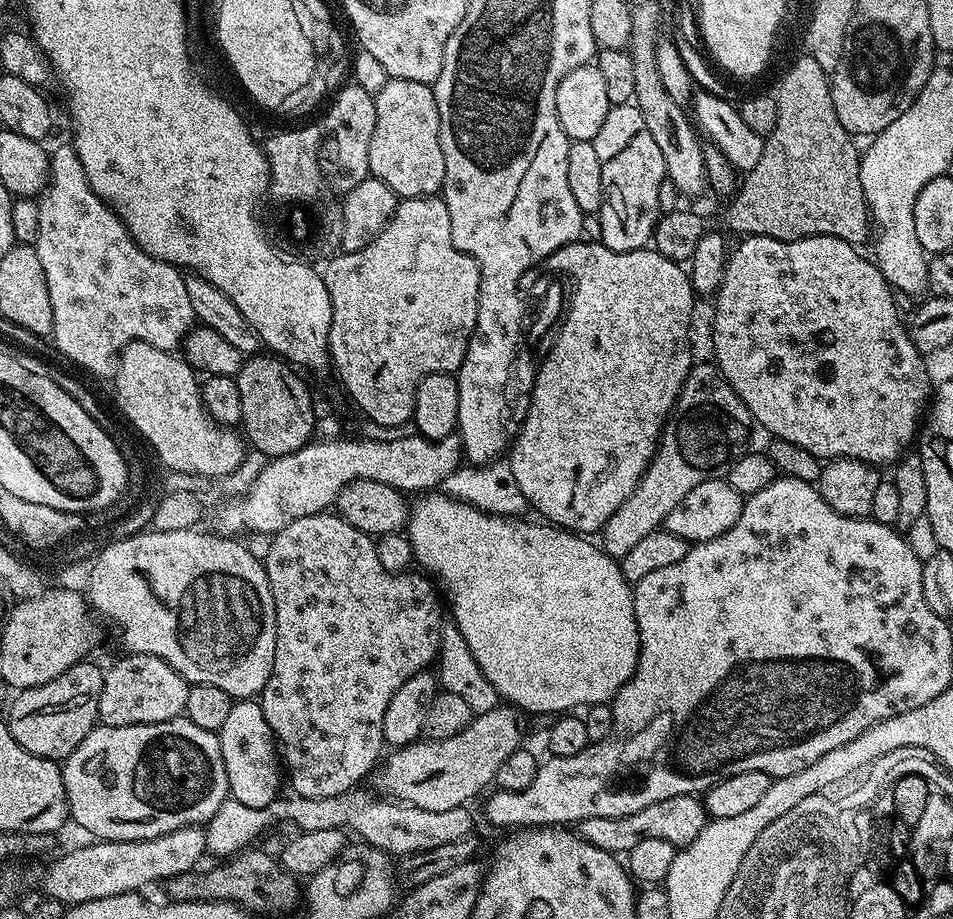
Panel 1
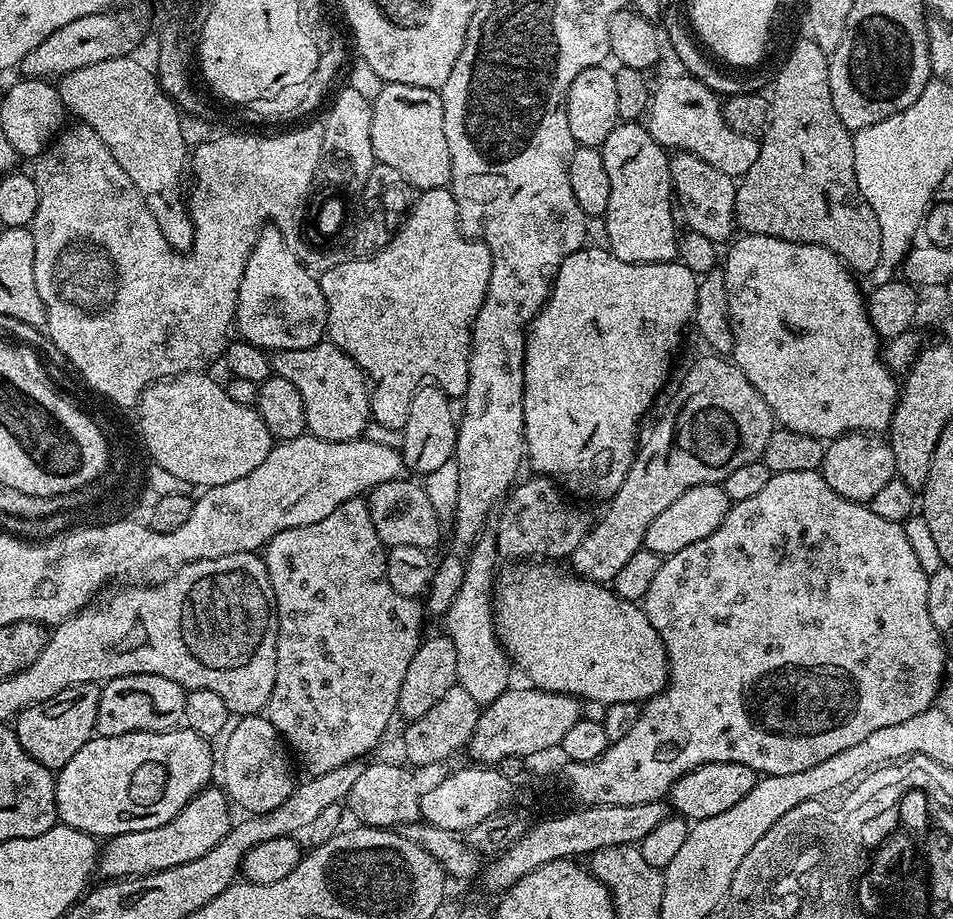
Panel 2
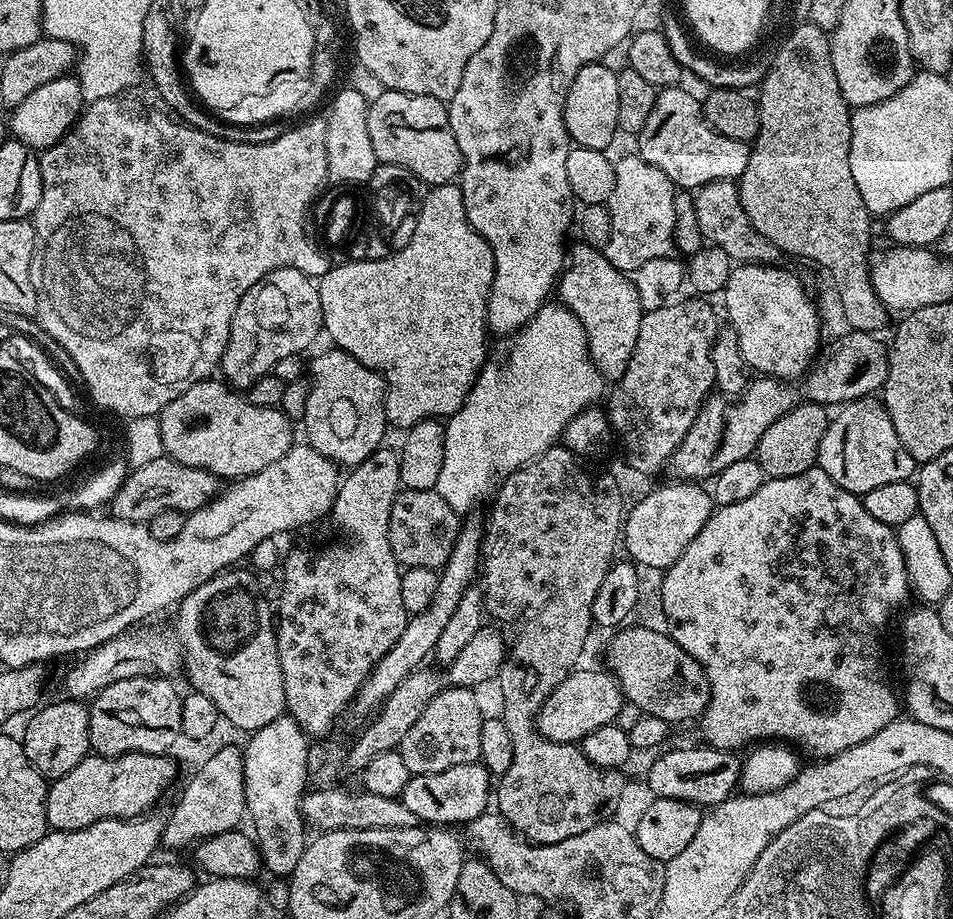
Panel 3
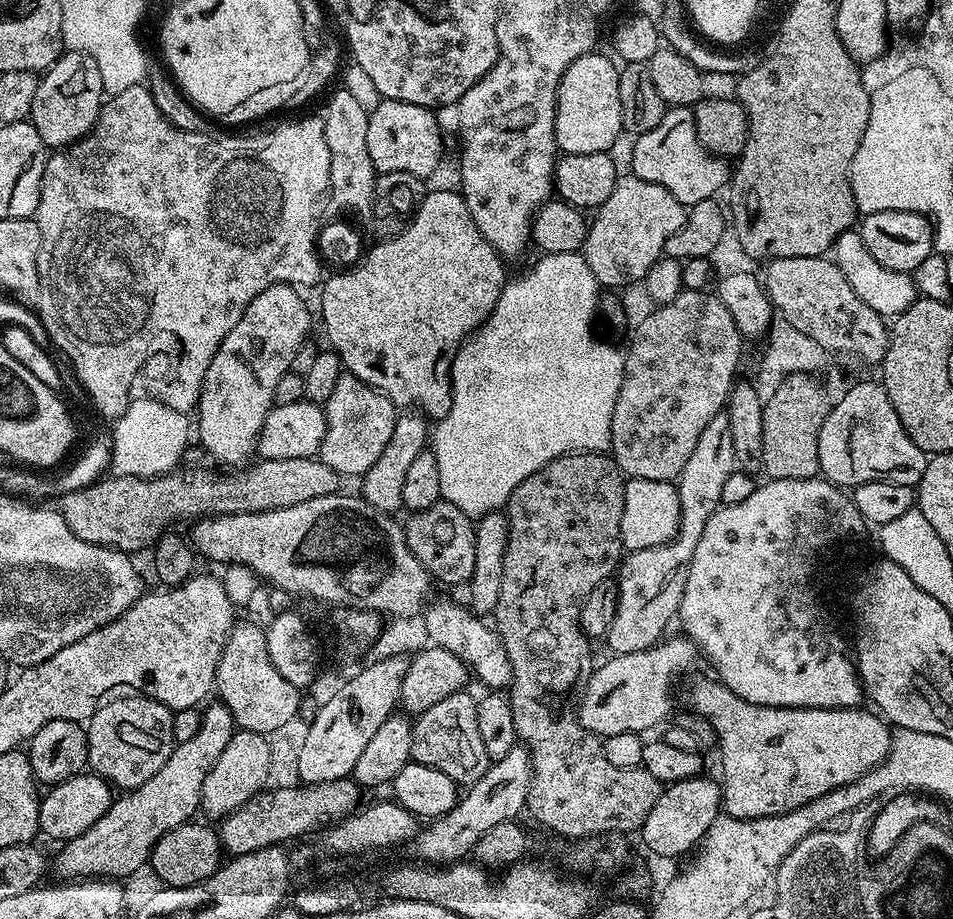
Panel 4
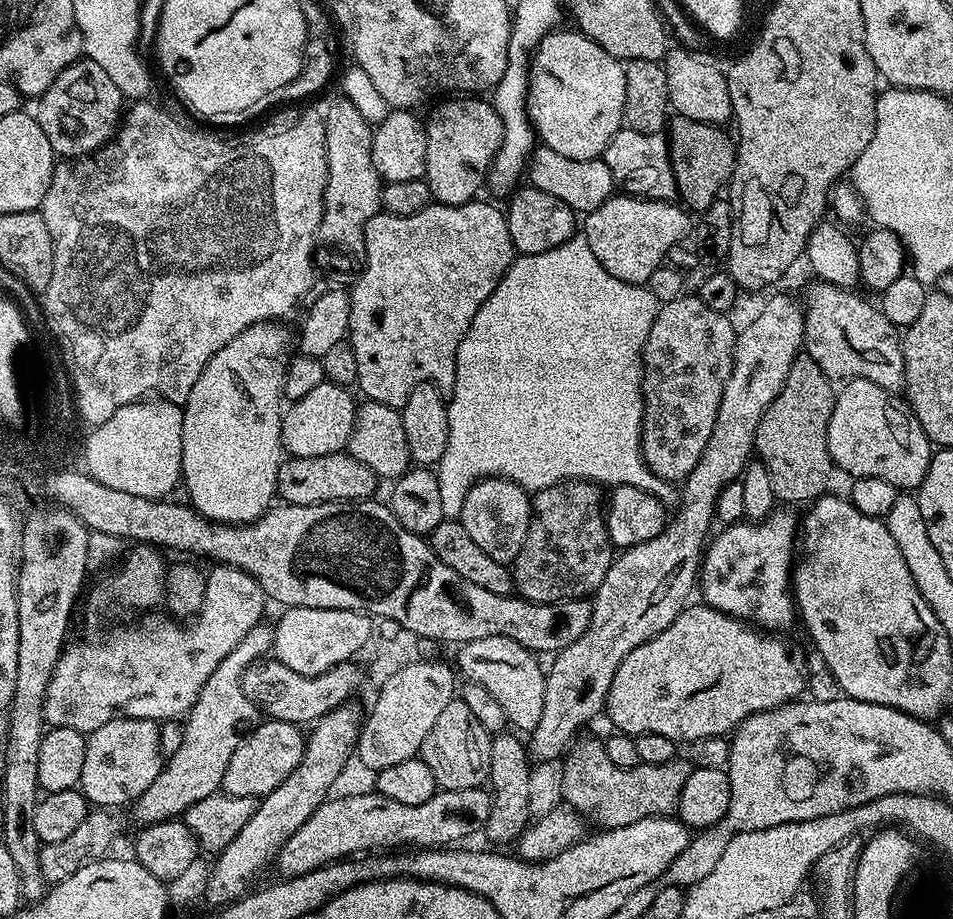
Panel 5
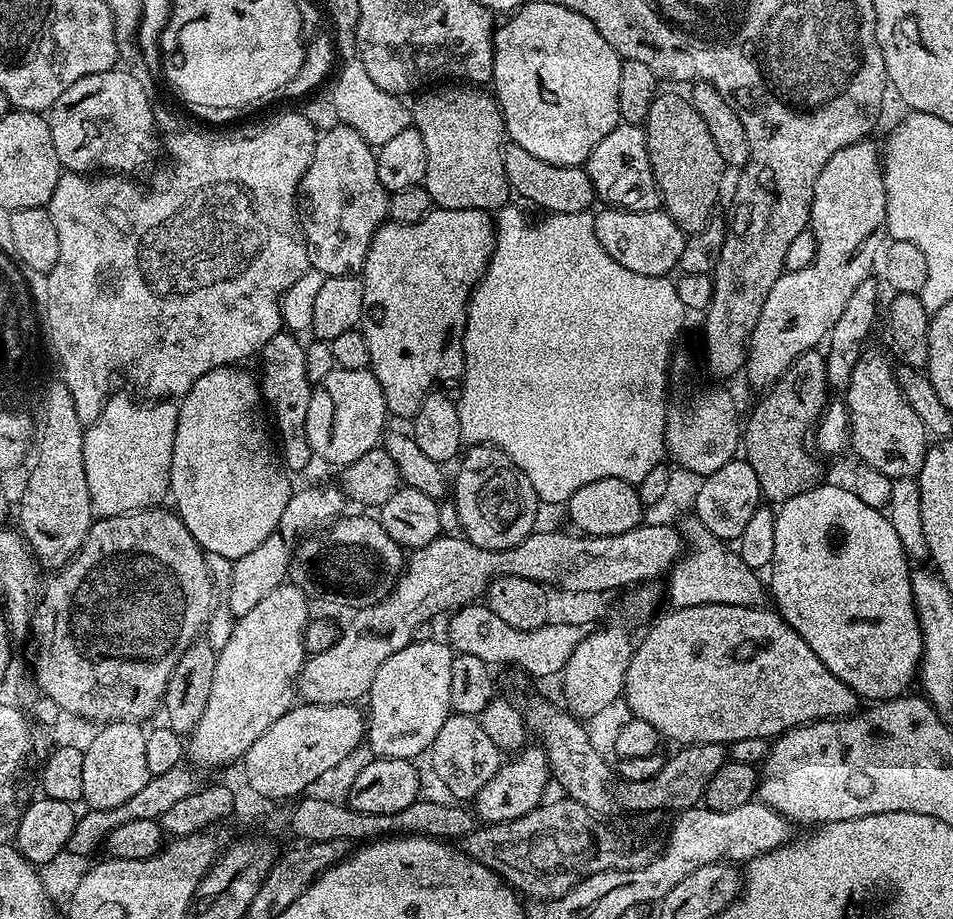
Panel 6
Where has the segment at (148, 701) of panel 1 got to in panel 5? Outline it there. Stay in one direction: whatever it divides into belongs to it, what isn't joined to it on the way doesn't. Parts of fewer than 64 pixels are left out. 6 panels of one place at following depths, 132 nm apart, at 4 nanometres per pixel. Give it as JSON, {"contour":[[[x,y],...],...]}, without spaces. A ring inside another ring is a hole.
{"contour":[[[118,716],[115,720],[98,726],[87,737],[86,762],[82,762],[82,778],[78,785],[79,791],[84,793],[89,805],[100,810],[120,810],[123,804],[135,805],[136,799],[143,794],[158,778],[162,767],[160,755],[160,724],[155,720],[146,718],[130,718],[129,716]]]}

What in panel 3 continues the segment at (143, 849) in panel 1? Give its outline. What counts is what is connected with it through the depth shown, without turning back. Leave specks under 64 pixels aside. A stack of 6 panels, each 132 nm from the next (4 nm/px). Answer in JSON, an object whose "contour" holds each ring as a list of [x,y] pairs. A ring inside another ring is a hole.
{"contour":[[[228,744],[201,762],[200,769],[189,778],[188,785],[181,790],[176,809],[165,819],[162,839],[165,849],[191,849],[206,838],[214,838],[214,834],[235,832],[241,827],[240,819],[245,819],[247,806],[243,760],[243,751]]]}

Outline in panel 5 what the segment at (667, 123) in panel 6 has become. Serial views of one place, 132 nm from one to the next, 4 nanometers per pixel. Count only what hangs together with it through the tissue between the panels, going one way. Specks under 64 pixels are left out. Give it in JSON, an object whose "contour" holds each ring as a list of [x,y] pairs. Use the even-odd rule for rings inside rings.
{"contour":[[[676,116],[667,125],[668,157],[674,170],[676,190],[679,199],[693,213],[705,212],[723,193],[720,191],[723,188],[725,191],[726,185],[732,179],[732,171],[736,168],[737,141],[733,137],[731,140],[724,131],[723,127],[694,122],[685,116]]]}

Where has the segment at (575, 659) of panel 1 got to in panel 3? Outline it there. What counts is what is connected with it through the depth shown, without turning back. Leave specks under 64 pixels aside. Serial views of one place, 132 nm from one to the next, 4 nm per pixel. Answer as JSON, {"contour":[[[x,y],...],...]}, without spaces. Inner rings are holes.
{"contour":[[[624,626],[615,633],[612,645],[608,648],[608,664],[616,681],[620,684],[620,691],[623,692],[625,701],[629,705],[633,704],[639,711],[646,716],[653,716],[669,722],[675,720],[692,720],[695,721],[706,710],[708,699],[711,698],[710,686],[702,666],[678,642],[672,640],[667,631],[655,632],[652,628],[628,628]]]}

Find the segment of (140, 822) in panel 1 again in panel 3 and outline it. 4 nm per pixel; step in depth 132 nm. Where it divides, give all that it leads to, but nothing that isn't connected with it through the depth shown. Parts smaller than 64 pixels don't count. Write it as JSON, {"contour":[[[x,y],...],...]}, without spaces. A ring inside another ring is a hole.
{"contour":[[[131,752],[121,756],[90,754],[70,774],[48,786],[46,818],[49,829],[58,832],[82,830],[99,820],[135,820],[160,800],[160,795],[176,780],[176,764],[168,754]]]}

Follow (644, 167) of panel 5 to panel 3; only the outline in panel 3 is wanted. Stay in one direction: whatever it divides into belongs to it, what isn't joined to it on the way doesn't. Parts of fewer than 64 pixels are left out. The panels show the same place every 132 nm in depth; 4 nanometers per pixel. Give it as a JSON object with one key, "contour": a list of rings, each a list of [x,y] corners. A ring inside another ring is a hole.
{"contour":[[[684,86],[662,88],[657,91],[654,110],[650,110],[650,118],[646,118],[646,126],[642,126],[638,140],[640,140],[639,156],[650,162],[650,166],[658,166],[658,170],[662,170],[662,174],[666,174],[666,178],[670,178],[673,185],[680,190],[697,190],[703,184],[719,180],[739,181],[752,153],[751,147],[745,141],[726,138],[726,134],[718,134],[718,130],[710,127],[698,96],[696,100],[695,94],[687,92]]]}

